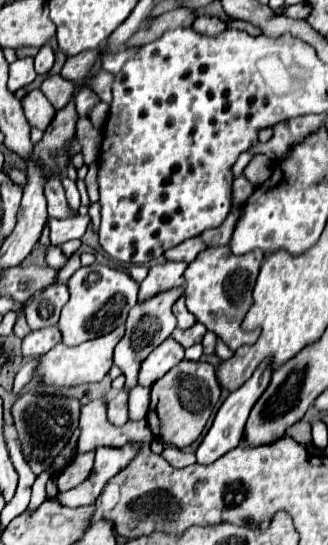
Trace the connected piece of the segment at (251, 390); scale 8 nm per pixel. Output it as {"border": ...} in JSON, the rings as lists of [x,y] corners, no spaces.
{"border":[[[259,367],[253,377],[249,381],[243,383],[243,387],[239,387],[237,391],[229,393],[229,397],[223,401],[223,405],[219,407],[215,419],[213,419],[213,425],[211,429],[207,431],[207,435],[203,437],[201,445],[197,447],[195,455],[197,455],[197,463],[199,465],[211,465],[213,461],[217,461],[221,455],[225,455],[225,451],[233,449],[239,445],[241,441],[241,435],[243,435],[243,427],[245,427],[245,421],[249,417],[249,411],[253,407],[253,403],[261,397],[261,393],[265,391],[265,387],[269,385],[269,379],[271,379],[271,371],[269,367]]]}

